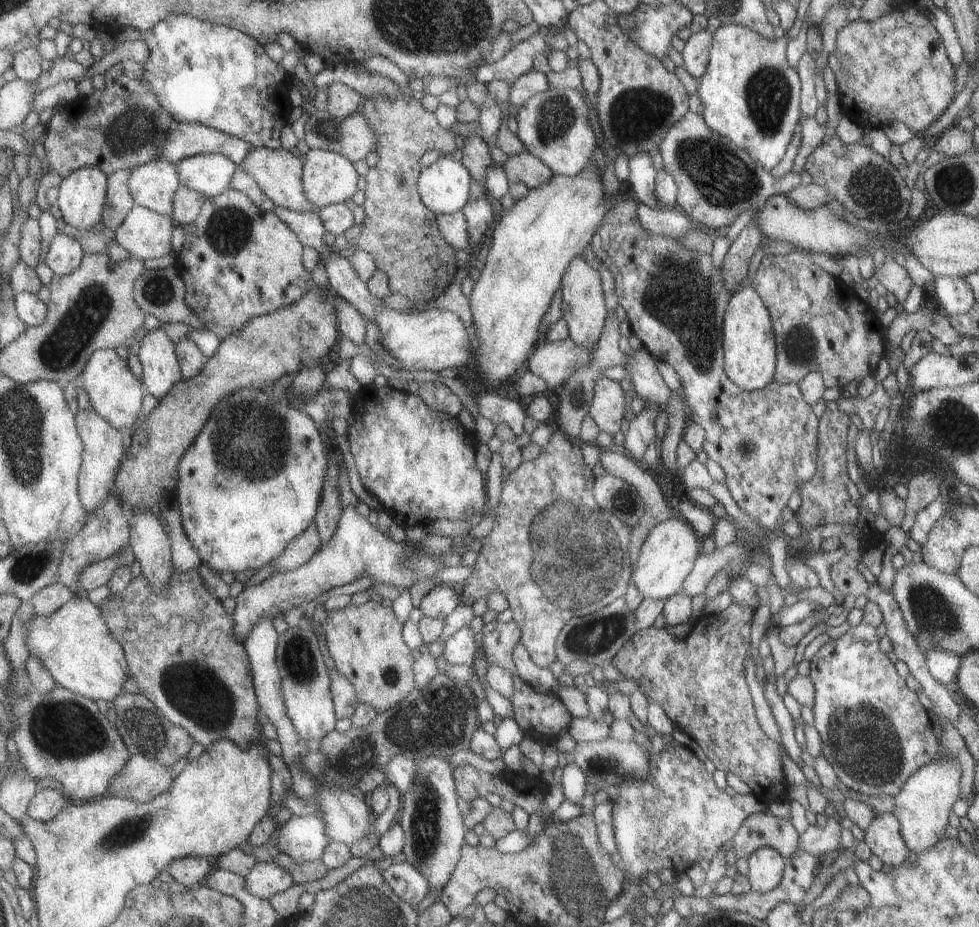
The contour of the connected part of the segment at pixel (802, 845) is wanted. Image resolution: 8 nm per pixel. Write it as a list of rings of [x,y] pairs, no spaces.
[[[827,817],[823,826],[811,826],[798,836],[796,850],[799,853],[812,853],[820,858],[833,855],[839,846],[841,827],[834,817]]]

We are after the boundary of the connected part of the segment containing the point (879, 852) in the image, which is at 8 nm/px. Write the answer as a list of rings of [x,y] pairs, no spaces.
[[[880,813],[871,819],[869,826],[863,831],[863,842],[873,856],[877,856],[882,864],[896,867],[907,858],[907,846],[901,840],[899,824],[891,813]]]

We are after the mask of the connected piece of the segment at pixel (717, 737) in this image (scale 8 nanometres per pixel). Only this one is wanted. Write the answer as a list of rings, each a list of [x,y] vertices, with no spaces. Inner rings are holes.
[[[733,601],[725,610],[719,613],[700,614],[696,618],[696,623],[691,627],[689,634],[683,640],[677,640],[672,638],[666,630],[656,629],[649,627],[635,631],[635,634],[623,643],[623,646],[619,648],[619,652],[616,652],[610,658],[612,666],[620,672],[621,677],[629,680],[633,680],[637,683],[637,690],[647,698],[649,702],[655,702],[657,706],[663,709],[663,712],[667,715],[667,718],[672,722],[676,729],[685,732],[689,738],[691,738],[690,746],[699,746],[706,758],[710,760],[717,770],[723,770],[726,773],[733,773],[741,782],[744,782],[749,786],[751,792],[759,802],[768,804],[770,802],[782,801],[786,798],[787,783],[785,781],[783,772],[781,772],[781,753],[785,750],[781,748],[780,742],[773,742],[769,740],[765,733],[759,728],[756,721],[754,708],[752,705],[751,695],[747,683],[745,682],[745,656],[747,656],[747,650],[749,648],[748,631],[747,631],[747,606],[741,606],[737,602]]]

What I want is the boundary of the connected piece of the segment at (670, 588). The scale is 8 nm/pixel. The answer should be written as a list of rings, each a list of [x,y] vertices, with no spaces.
[[[677,514],[661,521],[651,529],[637,551],[637,560],[633,568],[630,569],[630,583],[637,588],[641,598],[664,601],[679,590],[681,582],[692,569],[695,559],[701,554],[697,549],[697,542],[699,542],[697,539],[698,536],[689,528],[689,524]]]

